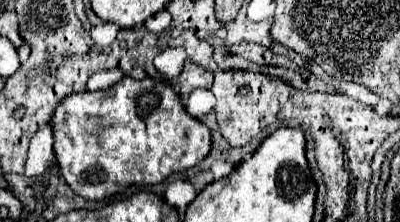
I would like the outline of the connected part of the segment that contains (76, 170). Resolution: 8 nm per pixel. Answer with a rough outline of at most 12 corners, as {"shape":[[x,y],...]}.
{"shape":[[123,77],[55,109],[61,177],[91,201],[201,163],[169,83]]}

